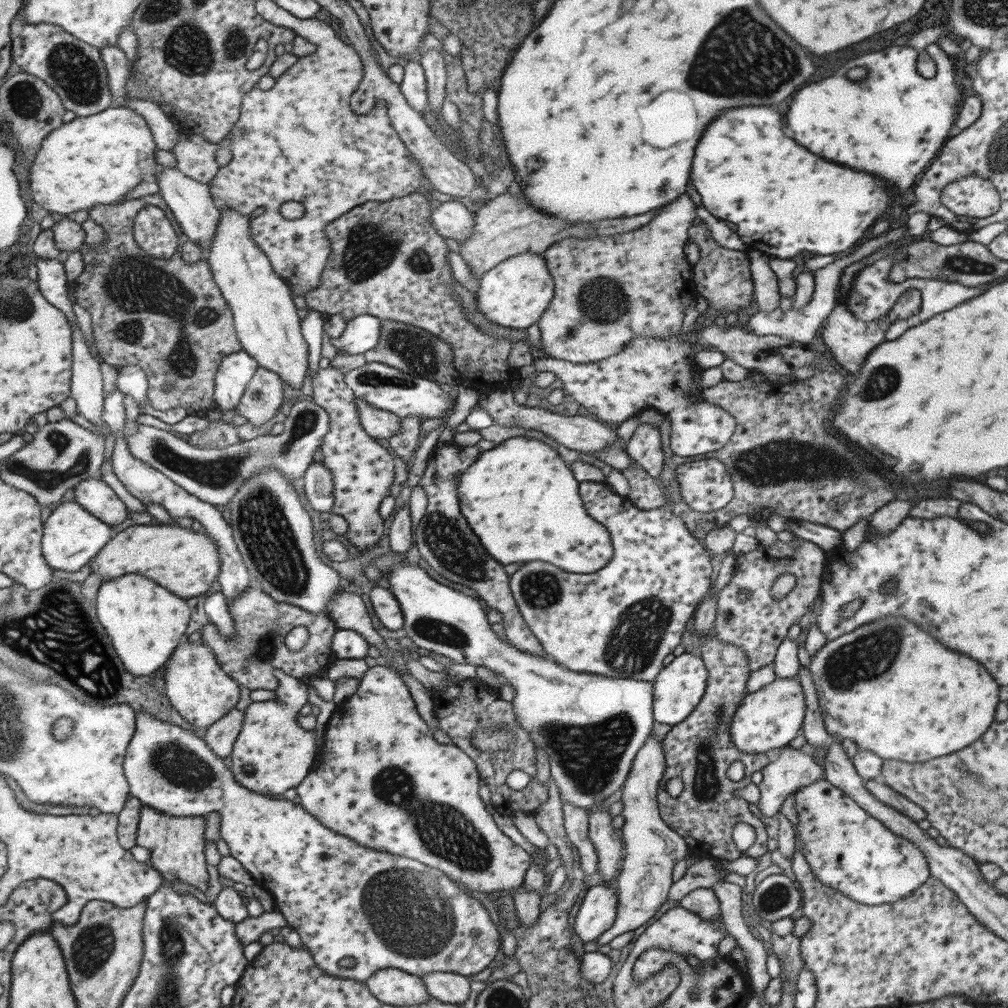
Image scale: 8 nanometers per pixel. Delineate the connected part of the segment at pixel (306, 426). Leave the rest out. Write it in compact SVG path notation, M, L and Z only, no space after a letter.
M300 396L295 399L280 430L274 431L271 436L261 435L239 441L227 448L199 448L172 431L147 425L140 425L137 432L126 436L126 441L135 458L160 470L203 502L224 509L229 508L246 480L256 476L266 466L278 468L290 482L304 476L315 460L317 448L322 446L324 436L329 432L330 422L328 410L319 406L314 397Z

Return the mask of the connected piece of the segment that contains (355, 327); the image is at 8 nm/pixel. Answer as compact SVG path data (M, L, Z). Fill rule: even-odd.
M362 314L353 320L347 321L340 337L329 337L329 342L335 349L344 349L345 353L349 355L365 354L380 344L381 331L382 319L372 314Z

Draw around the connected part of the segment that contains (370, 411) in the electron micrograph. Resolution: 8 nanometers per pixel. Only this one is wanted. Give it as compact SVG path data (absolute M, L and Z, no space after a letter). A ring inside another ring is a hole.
M361 397L355 399L360 412L361 424L368 430L368 433L375 437L391 440L393 435L398 433L402 425L402 418L388 410L381 410Z

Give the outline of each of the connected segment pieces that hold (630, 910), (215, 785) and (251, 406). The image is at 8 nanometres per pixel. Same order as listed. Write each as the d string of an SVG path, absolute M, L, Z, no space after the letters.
M653 735L645 739L641 748L633 757L627 778L621 788L621 812L623 819L621 838L625 856L621 861L621 870L614 879L617 908L613 924L600 934L592 947L607 944L614 936L636 929L657 912L666 900L671 879L671 868L687 855L685 841L662 820L657 804L657 783L665 770L664 754L661 743Z
M137 712L136 715L136 733L134 734L131 744L128 746L128 754L124 762L124 773L128 778L131 795L140 798L144 806L152 806L159 812L164 812L169 816L185 816L185 815L205 815L209 812L218 812L222 814L222 833L223 839L230 848L230 854L233 855L247 870L253 875L253 878L266 890L271 893L275 901L275 909L279 910L288 920L288 925L292 926L302 938L303 944L307 945L316 958L316 963L326 970L330 975L336 977L357 979L359 982L367 984L369 978L377 971L384 968L394 968L407 971L417 976L425 976L433 971L447 971L470 977L477 972L481 972L483 968L495 958L497 950L499 950L499 934L495 932L493 922L489 920L485 908L479 904L475 898L471 898L469 894L465 894L459 886L455 886L455 898L447 898L443 892L449 886L449 878L435 868L429 868L426 864L421 864L417 860L411 860L405 856L397 856L383 850L369 848L363 846L359 842L339 834L335 830L331 830L325 826L323 822L319 822L305 807L301 804L293 804L293 802L282 797L273 795L257 794L237 783L237 779L232 769L225 766L225 760L217 756L208 742L204 739L203 734L195 732L193 729L185 729L182 726L165 722L155 718L148 712Z
M259 368L249 381L241 402L233 408L254 426L263 426L277 416L285 402L284 380L275 372Z

